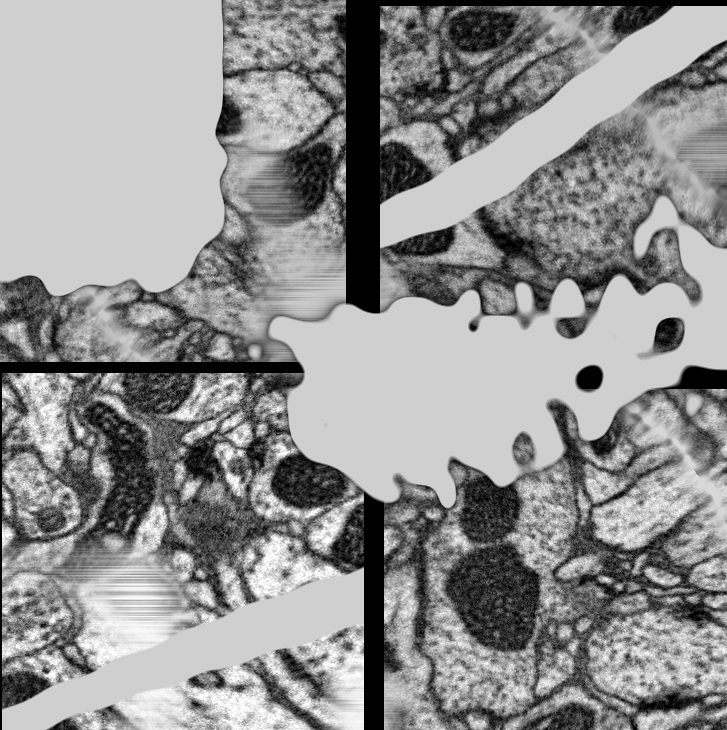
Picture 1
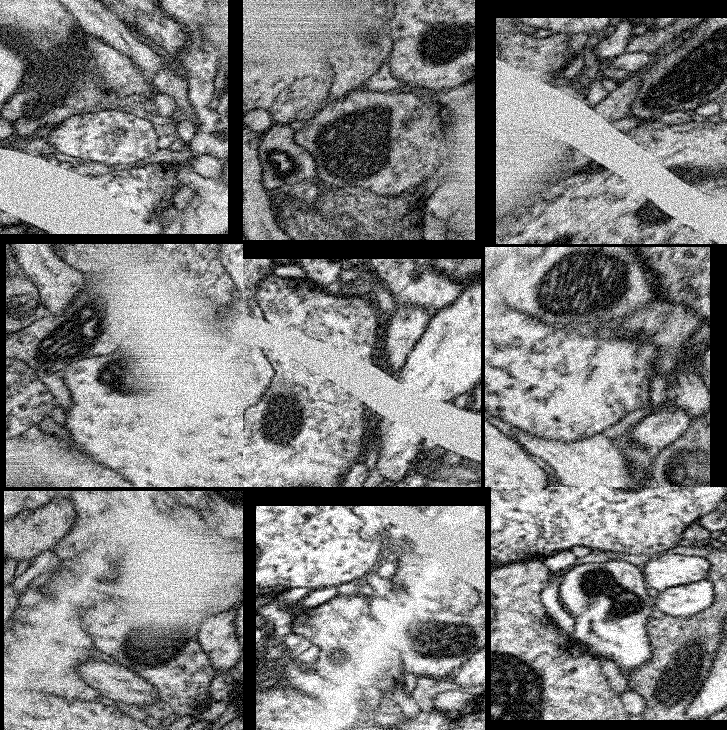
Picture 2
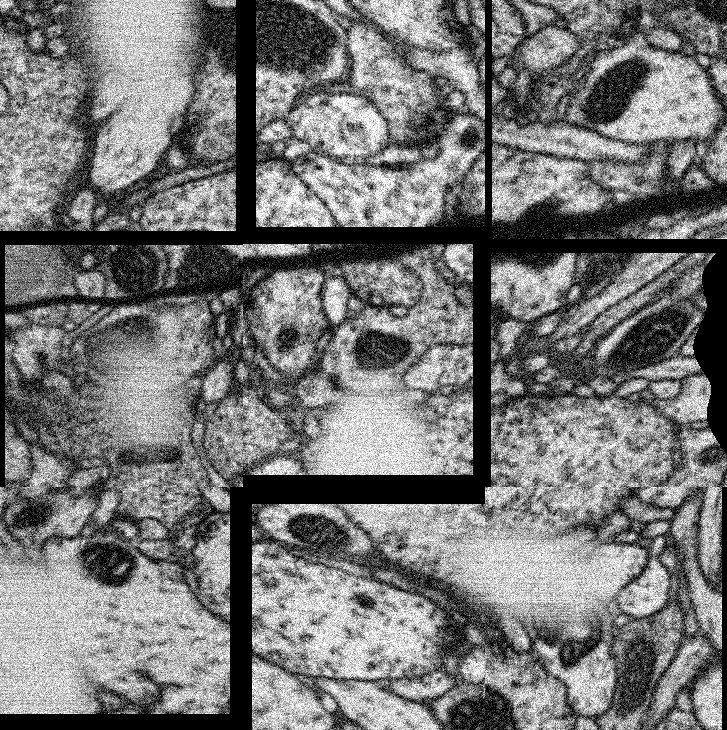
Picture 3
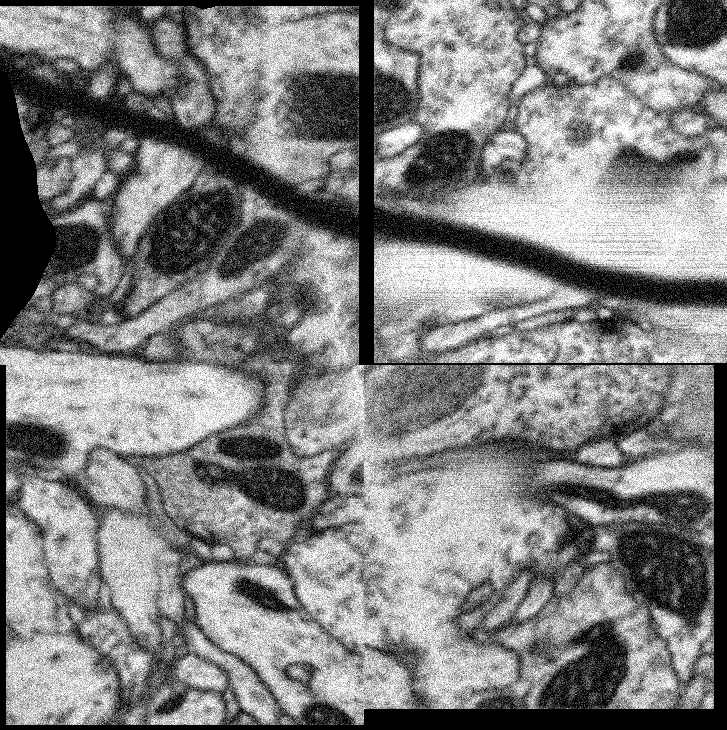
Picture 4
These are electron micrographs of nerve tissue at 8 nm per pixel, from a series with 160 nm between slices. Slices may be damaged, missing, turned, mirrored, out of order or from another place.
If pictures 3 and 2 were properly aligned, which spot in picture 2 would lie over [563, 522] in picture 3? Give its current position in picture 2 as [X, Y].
[603, 534]

